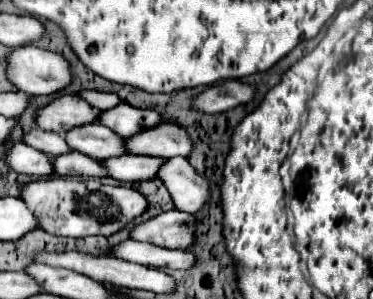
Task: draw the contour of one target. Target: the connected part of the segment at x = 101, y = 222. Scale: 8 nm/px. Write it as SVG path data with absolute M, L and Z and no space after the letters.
M41 178L29 182L21 190L23 202L27 202L39 216L41 228L55 236L111 236L127 228L135 218L143 216L149 208L147 198L133 188L107 186L93 178Z

